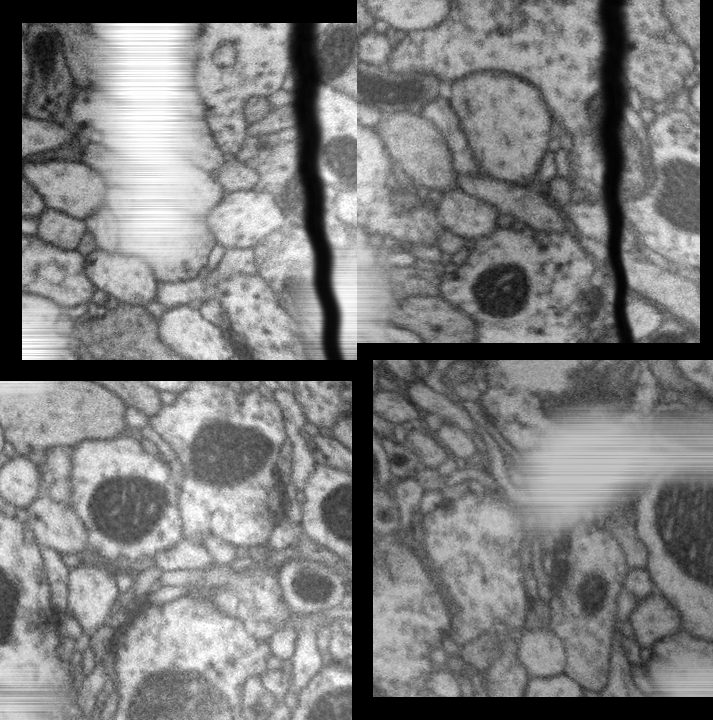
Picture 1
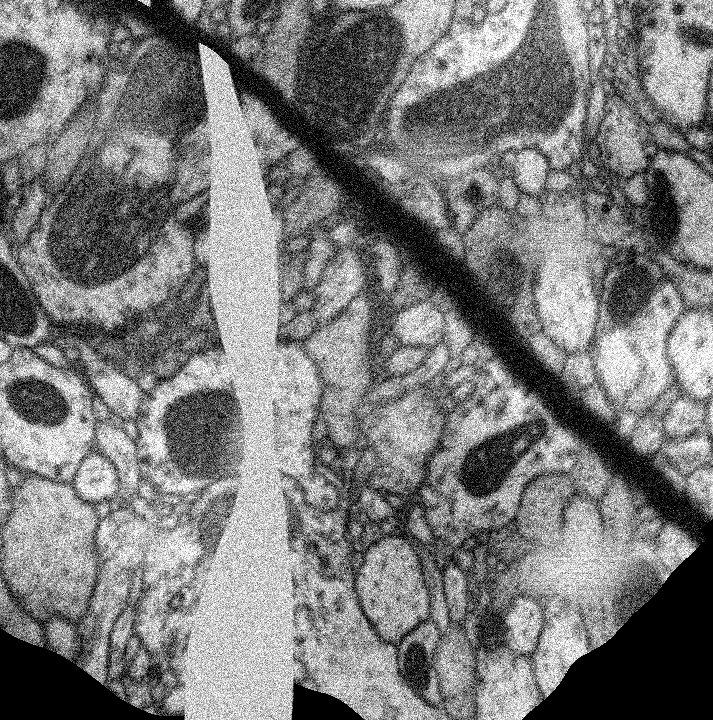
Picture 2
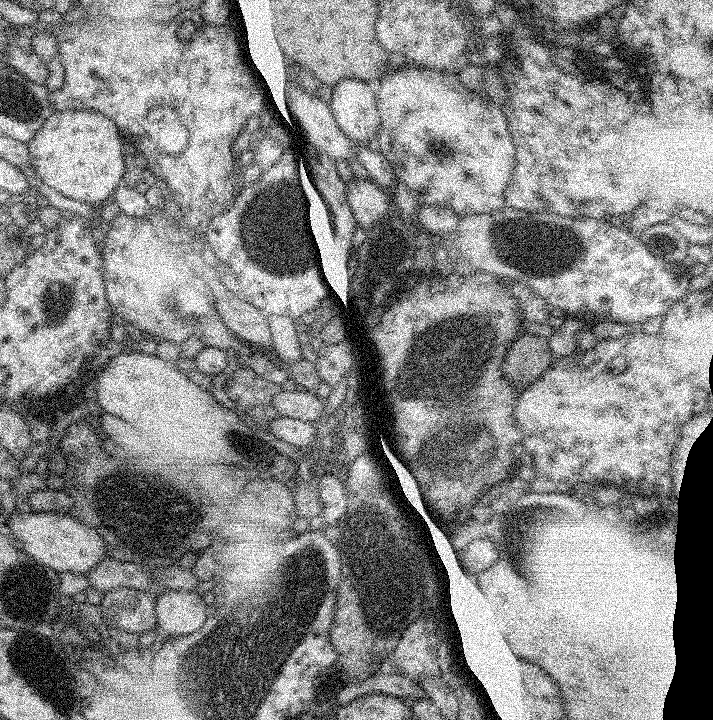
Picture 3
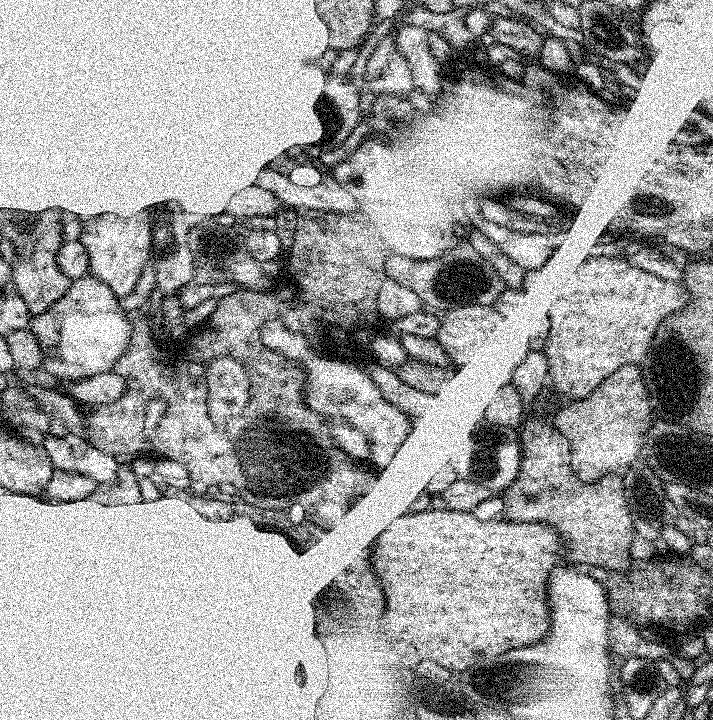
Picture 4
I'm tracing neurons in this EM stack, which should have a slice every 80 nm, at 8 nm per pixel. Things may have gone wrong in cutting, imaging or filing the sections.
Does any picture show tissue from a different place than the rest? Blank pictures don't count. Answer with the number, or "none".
4

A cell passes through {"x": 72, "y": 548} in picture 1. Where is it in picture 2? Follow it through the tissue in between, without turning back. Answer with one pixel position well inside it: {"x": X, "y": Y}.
{"x": 117, "y": 445}

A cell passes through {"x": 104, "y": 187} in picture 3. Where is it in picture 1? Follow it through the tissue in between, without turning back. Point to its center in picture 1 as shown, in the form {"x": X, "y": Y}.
{"x": 506, "y": 119}

